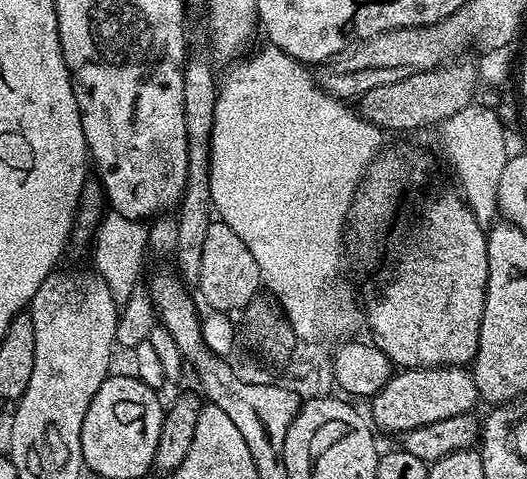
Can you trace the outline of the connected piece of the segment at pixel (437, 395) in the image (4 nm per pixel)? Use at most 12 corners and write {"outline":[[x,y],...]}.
{"outline":[[466,368],[399,369],[370,398],[380,430],[402,435],[472,412]]}

